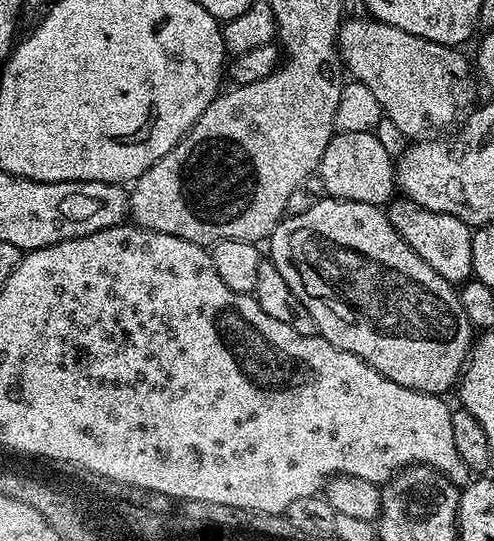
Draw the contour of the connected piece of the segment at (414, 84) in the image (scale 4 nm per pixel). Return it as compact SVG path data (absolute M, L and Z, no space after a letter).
M372 17L346 18L337 34L337 49L344 70L346 72L349 70L354 80L365 85L375 95L384 118L395 121L395 125L399 125L399 129L407 137L425 137L430 133L444 132L454 126L452 123L461 114L464 116L474 106L474 72L471 70L470 60L468 63L460 55L460 50L446 47L443 43L432 43L426 39L420 39L395 25L380 23Z

